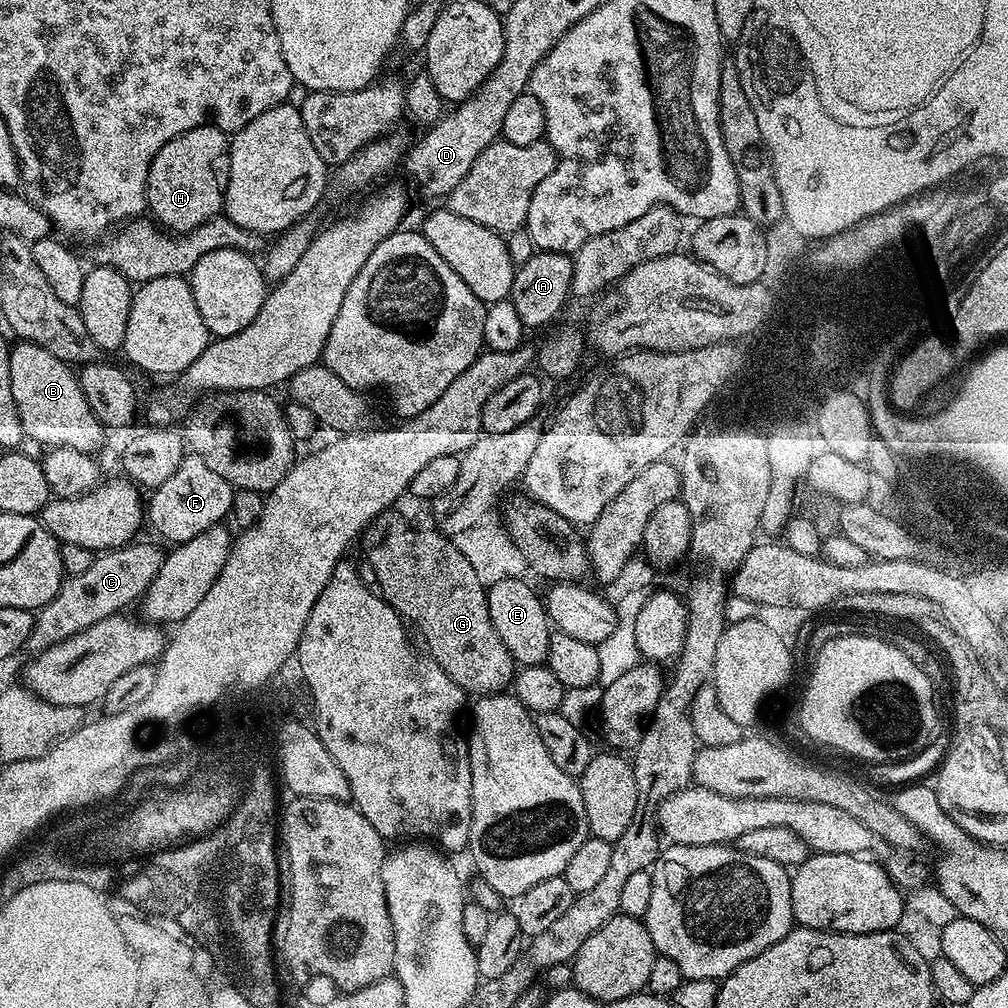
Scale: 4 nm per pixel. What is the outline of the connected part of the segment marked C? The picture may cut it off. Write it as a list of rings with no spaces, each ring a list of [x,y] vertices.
[[[133,542],[124,548],[101,552],[82,574],[67,577],[58,594],[54,594],[54,598],[35,613],[32,633],[28,635],[27,651],[30,650],[32,654],[45,652],[50,646],[94,626],[94,622],[102,622],[102,618],[123,613],[127,604],[135,600],[137,603],[163,566],[166,555],[165,549],[159,548],[159,543],[140,543]]]

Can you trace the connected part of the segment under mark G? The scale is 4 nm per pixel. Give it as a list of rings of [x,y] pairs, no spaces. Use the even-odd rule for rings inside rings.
[[[381,514],[374,526],[384,530],[368,554],[381,596],[390,601],[405,621],[415,624],[422,634],[429,656],[467,695],[474,694],[479,698],[505,691],[515,677],[515,660],[490,621],[486,587],[480,582],[469,560],[454,546],[451,537],[442,535],[436,529],[425,533],[412,532],[406,530],[394,516]]]

